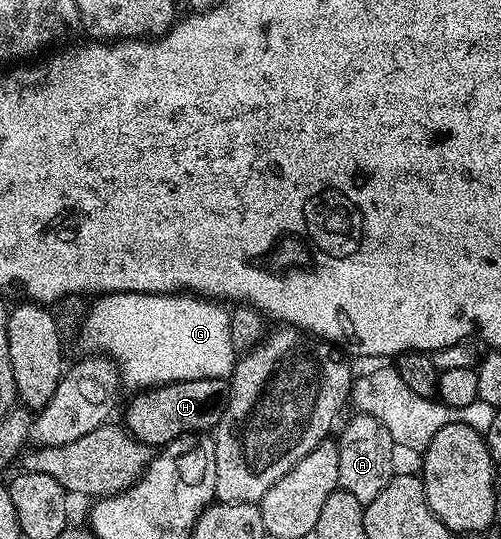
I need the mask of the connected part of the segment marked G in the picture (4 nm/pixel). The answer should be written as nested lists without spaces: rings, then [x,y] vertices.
[[[107,293],[99,296],[97,301],[86,313],[82,341],[98,352],[95,354],[105,355],[116,363],[121,384],[125,388],[127,385],[130,391],[145,391],[159,385],[170,385],[173,381],[226,379],[233,374],[236,352],[229,330],[230,313],[217,300],[169,293]]]

